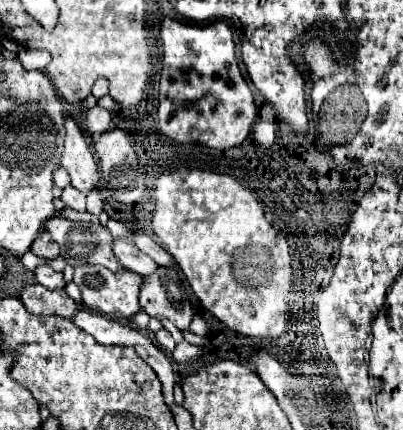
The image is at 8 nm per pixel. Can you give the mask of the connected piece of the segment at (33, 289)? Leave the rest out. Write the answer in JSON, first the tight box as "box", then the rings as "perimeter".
{"box":[21,284,77,318],"perimeter":[[[35,284],[29,286],[21,292],[21,302],[31,314],[37,316],[63,316],[63,318],[73,318],[77,306],[75,302],[67,296],[65,290],[45,290],[45,286]]]}

